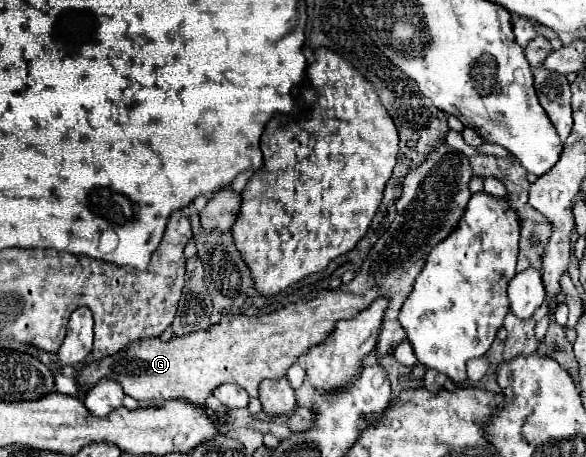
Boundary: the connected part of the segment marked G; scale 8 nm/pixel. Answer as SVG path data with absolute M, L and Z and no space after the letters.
M446 142L436 144L426 160L404 176L396 218L372 246L354 280L342 284L338 290L312 292L300 298L296 304L258 318L222 318L218 324L210 326L210 330L200 330L168 342L162 342L160 338L138 340L114 356L94 360L84 366L84 370L78 374L80 388L92 388L100 378L114 378L122 384L124 392L138 402L150 400L158 404L164 400L182 398L204 404L214 388L234 382L250 396L258 396L258 384L264 378L282 378L302 354L332 334L338 320L354 318L380 296L388 298L388 308L384 312L374 350L378 362L382 362L384 356L392 354L392 348L406 340L406 332L398 322L400 306L412 292L412 284L424 268L430 250L456 230L472 196L468 190L470 180L470 160L462 152L450 150Z

